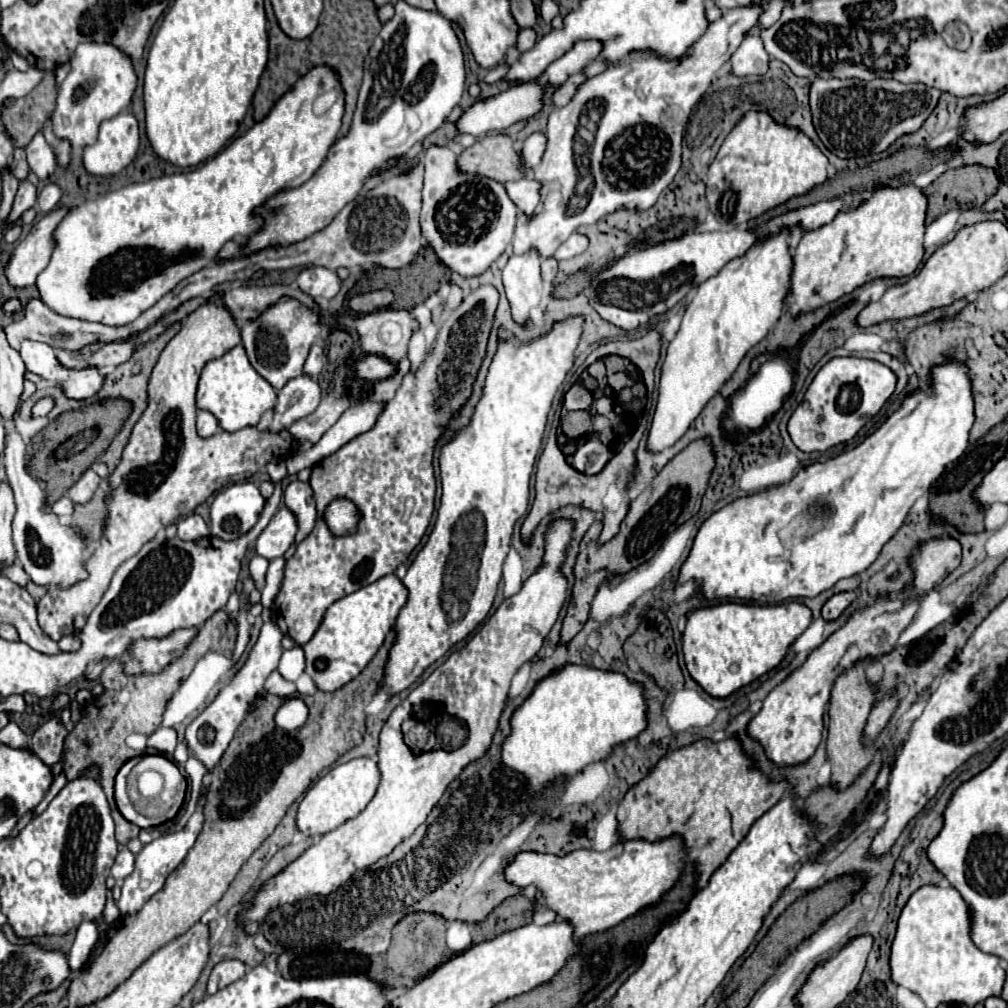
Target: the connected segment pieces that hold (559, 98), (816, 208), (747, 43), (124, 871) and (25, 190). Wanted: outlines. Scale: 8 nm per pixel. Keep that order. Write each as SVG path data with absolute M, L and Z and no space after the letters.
M575 73L575 75L571 75L563 85L555 87L555 89L553 89L553 95L551 95L553 105L555 105L555 107L567 105L567 103L571 101L571 95L575 93L575 87L577 87L579 83L583 83L583 79L587 79L583 73Z
M821 201L815 205L809 205L805 209L797 209L791 213L785 213L781 217L775 217L769 221L765 231L779 231L779 227L789 225L793 227L795 223L803 223L803 227L821 227L823 223L829 223L835 217L835 211L841 211L843 203L841 201Z
M759 35L745 37L731 57L731 71L735 75L765 75L769 69L769 55Z
M121 849L115 857L115 863L111 867L111 875L113 879L125 879L127 875L131 875L133 871L133 865L135 865L135 855L129 851L129 849Z
M21 183L19 185L19 191L17 191L17 197L15 197L15 203L13 203L13 209L11 209L11 215L9 215L9 223L15 223L19 221L21 213L29 207L35 205L35 195L37 195L37 187L31 185L31 183Z

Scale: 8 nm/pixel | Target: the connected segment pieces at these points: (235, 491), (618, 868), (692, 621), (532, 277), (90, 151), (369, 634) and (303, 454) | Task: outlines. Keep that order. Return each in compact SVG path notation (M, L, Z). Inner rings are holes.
M251 481L229 485L211 505L211 535L233 541L245 535L257 521L265 505L259 489Z
M679 835L657 841L627 839L603 853L579 849L557 857L525 851L505 869L505 877L523 889L533 885L543 895L543 907L557 911L561 919L575 925L577 937L585 937L607 931L643 907L657 903L679 881L685 857L687 849Z
M785 601L775 605L743 605L743 603L719 603L711 607L693 609L687 615L687 625L683 631L683 655L685 665L691 677L713 697L727 697L743 685L749 685L763 673L777 667L791 647L791 643L811 625L811 611L799 601ZM737 663L739 671L731 673L729 667Z
M529 249L521 255L511 255L503 267L503 285L507 299L511 303L513 319L525 323L529 319L529 309L539 305L543 295L541 281L541 255Z
M119 113L99 125L95 145L83 147L83 167L91 175L121 173L139 149L139 125L131 113Z
M389 573L377 579L375 583L365 585L351 595L345 595L327 609L317 633L309 643L303 645L307 659L305 671L315 679L321 691L335 691L343 687L367 667L367 663L383 645L385 635L395 625L395 619L405 601L407 601L405 585L397 575Z
M367 401L367 403L361 403L361 405L349 407L339 417L339 421L321 437L321 441L317 445L313 445L307 451L299 451L299 453L285 459L287 475L295 475L301 469L311 467L313 463L333 455L337 449L341 449L351 439L373 429L383 407L385 407L385 403L377 403L377 401Z

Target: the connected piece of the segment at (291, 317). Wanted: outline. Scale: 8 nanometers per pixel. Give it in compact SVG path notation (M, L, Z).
M281 299L275 307L271 307L271 311L265 311L251 323L243 325L241 337L253 369L263 379L267 379L273 389L281 389L283 383L287 383L287 379L293 379L295 375L303 373L303 365L311 343L317 341L321 331L323 325L319 325L319 319L311 309L303 307L293 299Z

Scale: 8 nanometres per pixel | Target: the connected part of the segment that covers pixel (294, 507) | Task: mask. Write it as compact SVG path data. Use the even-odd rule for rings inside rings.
M295 479L285 487L283 497L285 497L287 507L291 507L291 511L295 511L295 515L299 519L299 531L297 531L295 543L301 543L311 533L311 529L315 527L315 521L317 521L313 489L309 483Z

